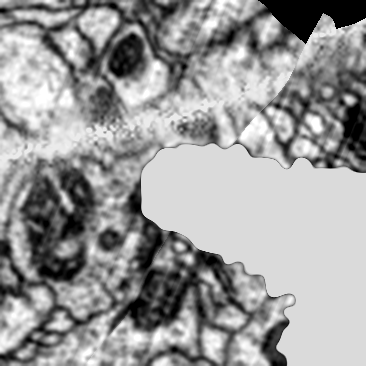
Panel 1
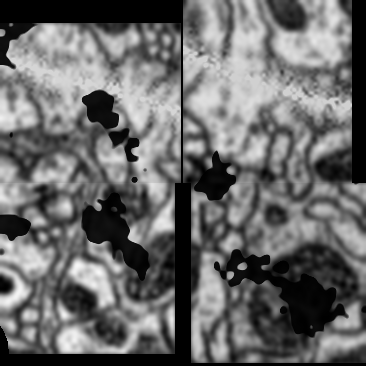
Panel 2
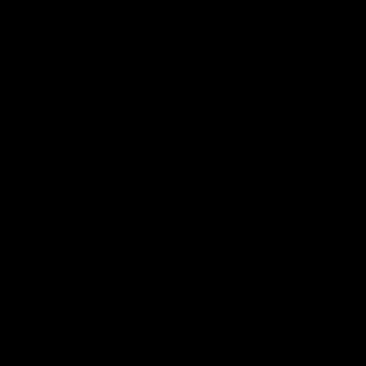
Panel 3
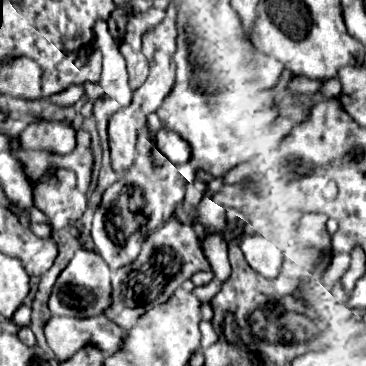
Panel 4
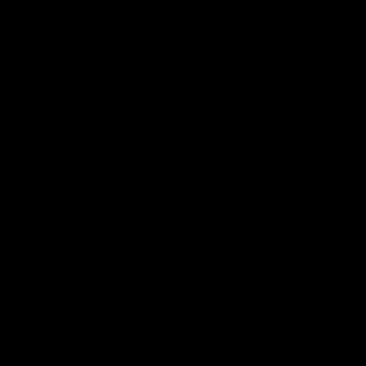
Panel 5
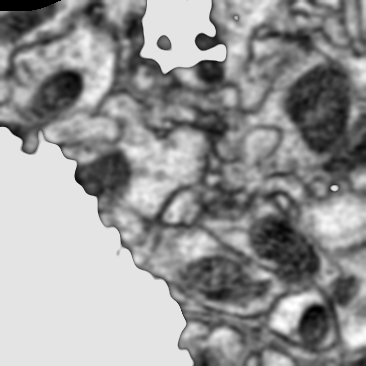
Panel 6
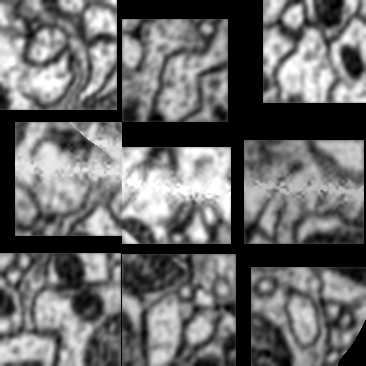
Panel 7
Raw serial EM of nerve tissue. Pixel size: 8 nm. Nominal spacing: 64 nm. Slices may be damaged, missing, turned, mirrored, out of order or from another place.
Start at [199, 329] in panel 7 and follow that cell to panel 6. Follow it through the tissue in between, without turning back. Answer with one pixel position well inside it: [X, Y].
[321, 188]

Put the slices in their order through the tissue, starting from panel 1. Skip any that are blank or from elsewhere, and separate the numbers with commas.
1, 4, 6, 2, 7

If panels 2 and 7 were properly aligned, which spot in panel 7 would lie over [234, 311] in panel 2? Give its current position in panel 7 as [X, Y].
[174, 362]

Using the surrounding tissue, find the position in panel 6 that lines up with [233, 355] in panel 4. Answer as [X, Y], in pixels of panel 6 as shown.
[359, 165]

